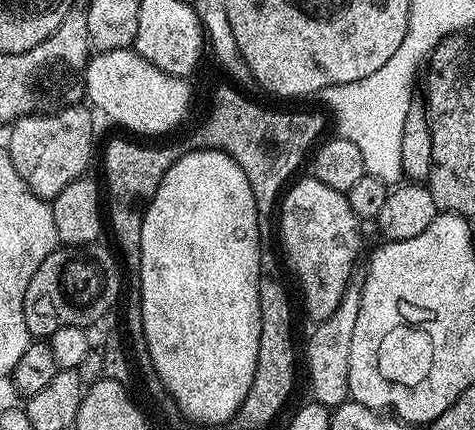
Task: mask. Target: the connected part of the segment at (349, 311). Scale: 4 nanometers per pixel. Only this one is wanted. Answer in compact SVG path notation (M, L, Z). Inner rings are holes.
M351 282L347 285L336 310L332 310L328 318L317 321L306 340L306 376L310 379L313 403L323 404L331 410L350 399L348 358L352 350L352 330L356 328L356 314L360 312L361 297L361 283Z

